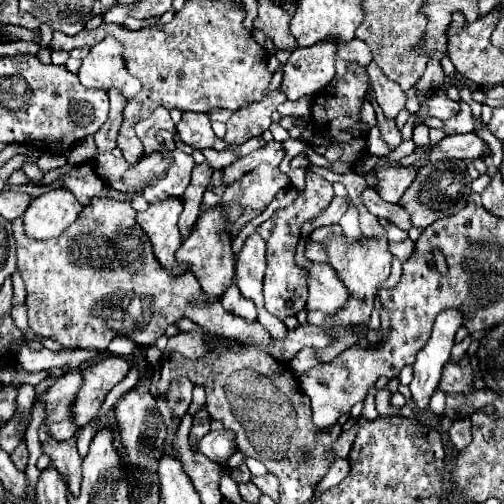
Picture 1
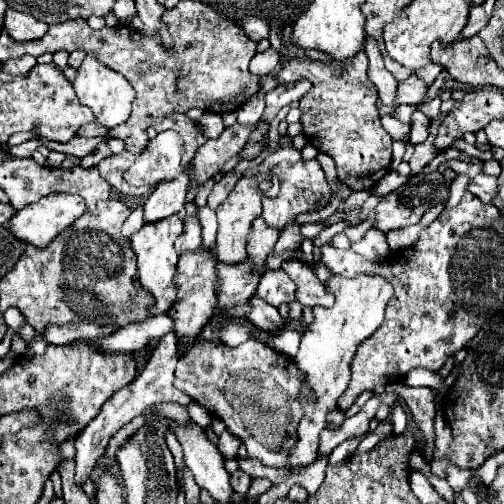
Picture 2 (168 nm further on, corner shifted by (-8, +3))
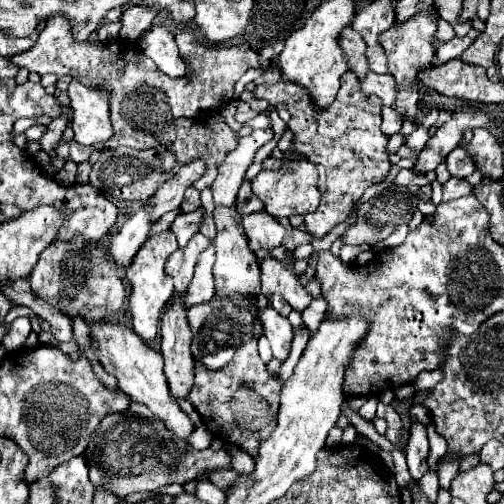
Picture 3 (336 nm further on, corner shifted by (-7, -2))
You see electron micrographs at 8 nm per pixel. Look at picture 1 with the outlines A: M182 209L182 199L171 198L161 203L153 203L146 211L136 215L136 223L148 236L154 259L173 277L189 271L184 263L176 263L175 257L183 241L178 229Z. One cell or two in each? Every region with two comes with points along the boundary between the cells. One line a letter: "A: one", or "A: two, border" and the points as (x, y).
A: one

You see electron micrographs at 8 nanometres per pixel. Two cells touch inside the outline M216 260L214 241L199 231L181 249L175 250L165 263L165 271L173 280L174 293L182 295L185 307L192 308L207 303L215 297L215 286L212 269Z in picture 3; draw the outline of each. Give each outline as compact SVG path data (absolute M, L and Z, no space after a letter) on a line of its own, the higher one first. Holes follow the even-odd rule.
M198 231L186 246L171 253L165 263L165 271L173 280L174 293L184 295L191 279L193 279L198 256L212 245L214 245L214 241Z
M214 245L198 256L193 279L191 279L187 290L184 295L182 295L185 307L192 308L192 306L207 303L215 297L212 273L215 260Z

